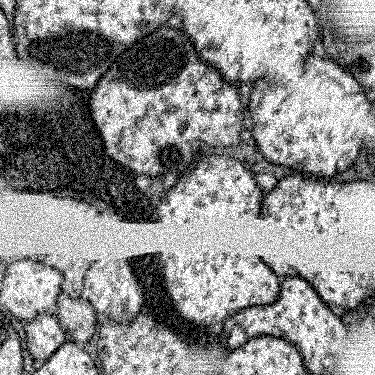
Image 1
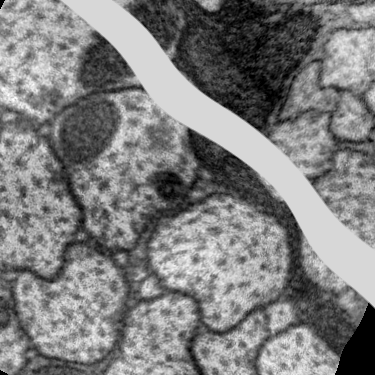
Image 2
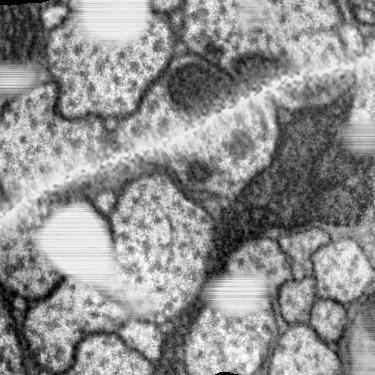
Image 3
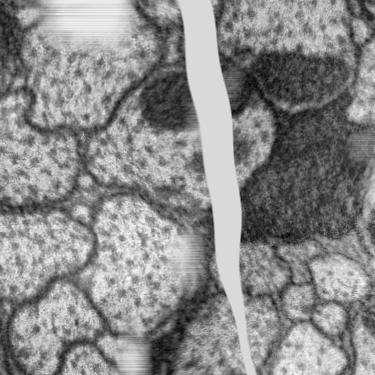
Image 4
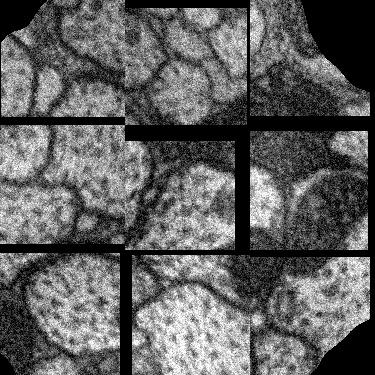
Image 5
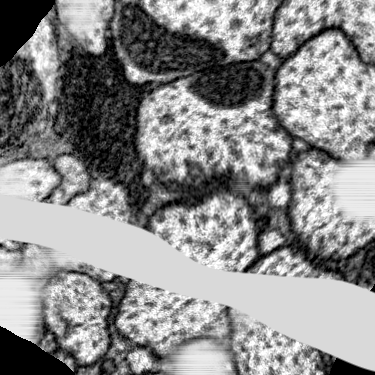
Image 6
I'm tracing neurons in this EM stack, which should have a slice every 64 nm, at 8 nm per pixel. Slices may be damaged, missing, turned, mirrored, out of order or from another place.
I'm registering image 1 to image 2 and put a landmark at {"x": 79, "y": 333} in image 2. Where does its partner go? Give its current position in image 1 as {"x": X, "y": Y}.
{"x": 336, "y": 138}

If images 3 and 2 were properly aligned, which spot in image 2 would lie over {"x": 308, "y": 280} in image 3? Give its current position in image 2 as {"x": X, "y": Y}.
{"x": 344, "y": 101}

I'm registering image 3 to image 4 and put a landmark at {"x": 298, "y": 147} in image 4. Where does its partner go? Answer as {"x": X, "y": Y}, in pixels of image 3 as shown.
{"x": 299, "y": 149}

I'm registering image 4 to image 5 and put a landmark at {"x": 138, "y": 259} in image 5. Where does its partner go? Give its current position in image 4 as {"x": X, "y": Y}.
{"x": 82, "y": 171}

